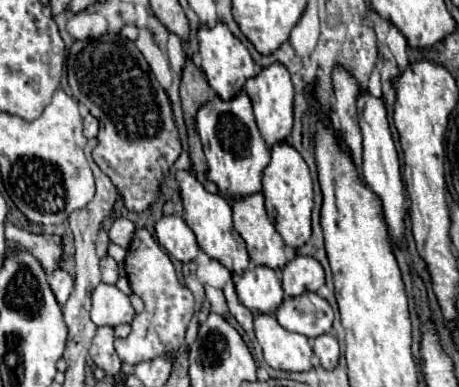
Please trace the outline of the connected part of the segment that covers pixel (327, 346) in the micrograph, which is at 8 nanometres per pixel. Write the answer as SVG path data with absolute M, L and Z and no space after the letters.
M322 334L322 336L314 338L312 348L314 348L314 354L318 356L320 364L326 370L332 370L332 366L336 366L338 358L340 358L340 348L338 348L338 340L334 334Z

